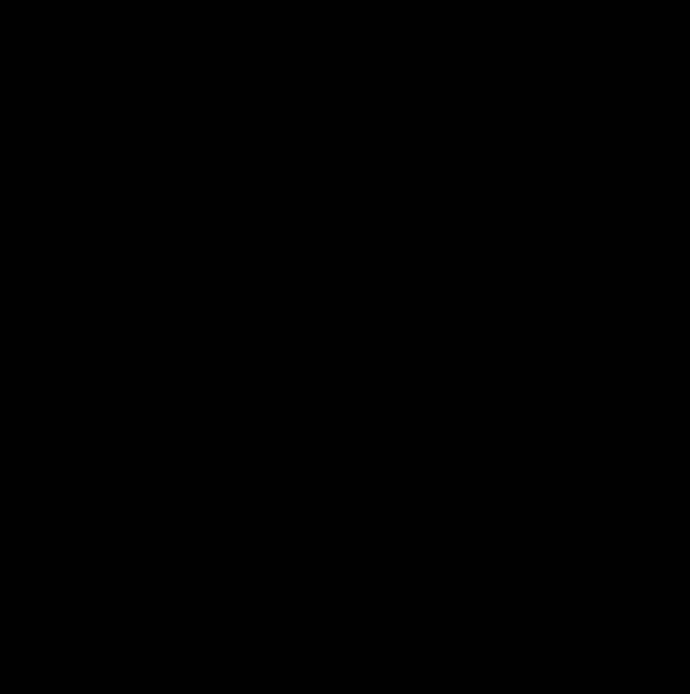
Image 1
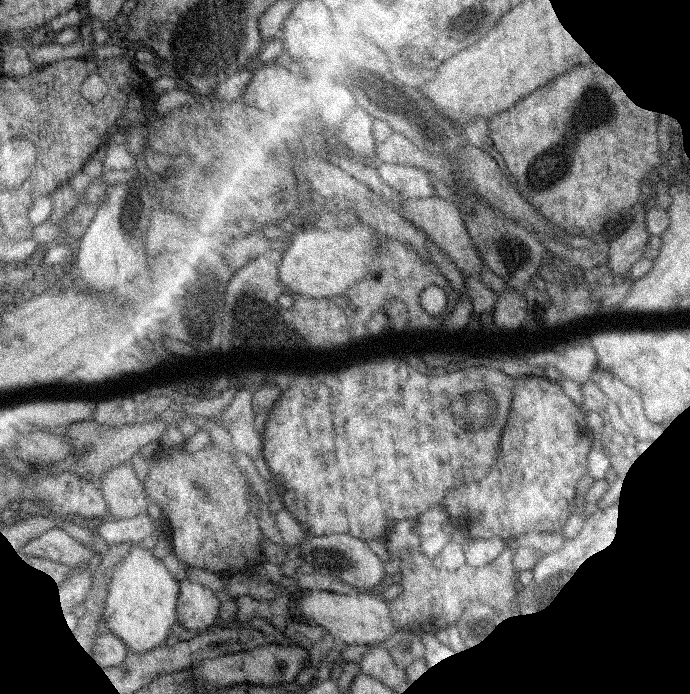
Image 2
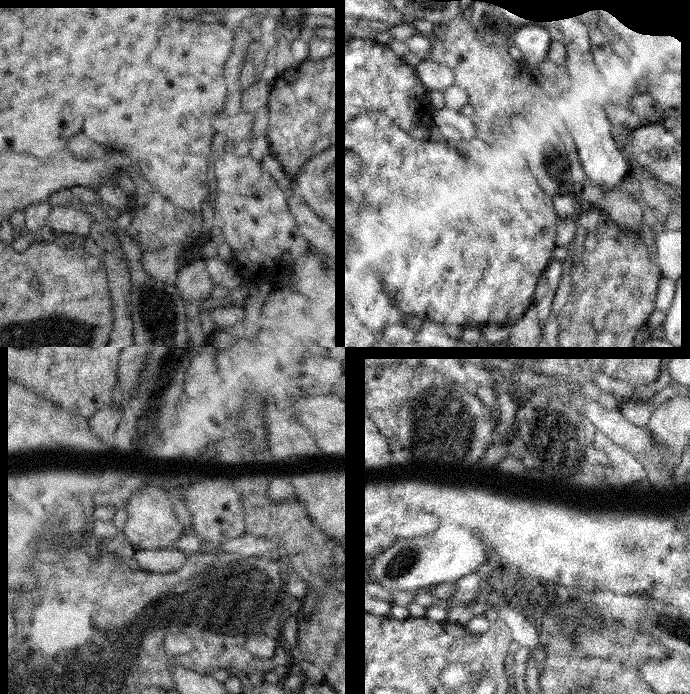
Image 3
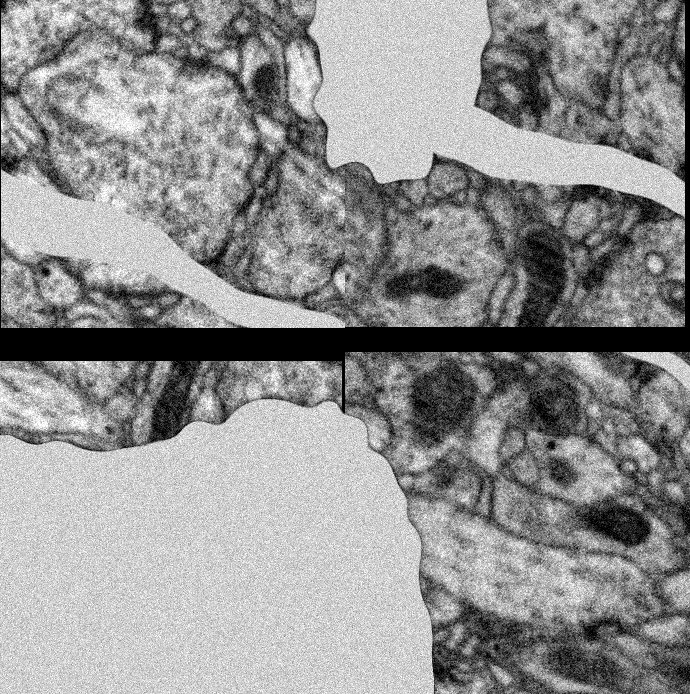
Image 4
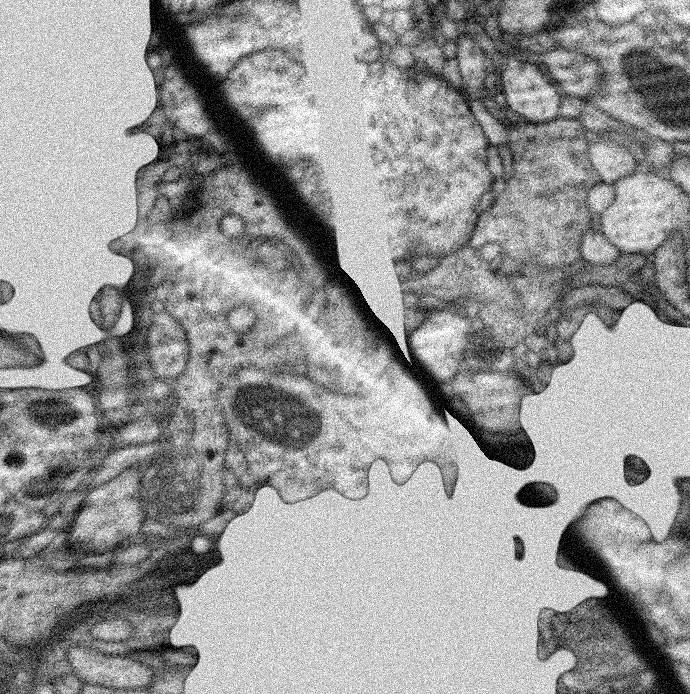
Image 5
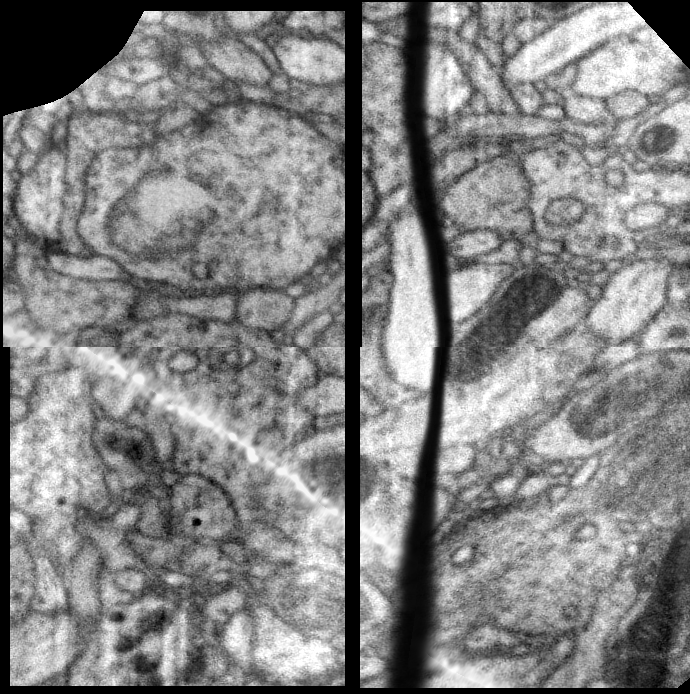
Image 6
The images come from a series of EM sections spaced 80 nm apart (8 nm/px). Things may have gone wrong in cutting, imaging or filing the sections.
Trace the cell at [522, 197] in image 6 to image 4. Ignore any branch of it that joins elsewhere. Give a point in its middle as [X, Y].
[664, 405]

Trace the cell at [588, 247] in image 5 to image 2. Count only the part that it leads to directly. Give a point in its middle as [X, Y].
[113, 531]

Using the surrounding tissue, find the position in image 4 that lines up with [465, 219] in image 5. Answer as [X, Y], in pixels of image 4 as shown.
[217, 233]

